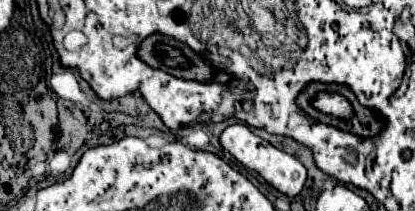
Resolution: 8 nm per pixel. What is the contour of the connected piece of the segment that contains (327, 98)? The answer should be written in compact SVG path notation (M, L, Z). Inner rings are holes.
M328 91L318 93L318 97L314 99L314 105L316 105L320 111L324 111L324 113L330 113L330 115L342 117L342 119L348 119L348 117L354 113L352 105L350 105L344 97L340 97L340 95L336 95L336 93L328 93Z

